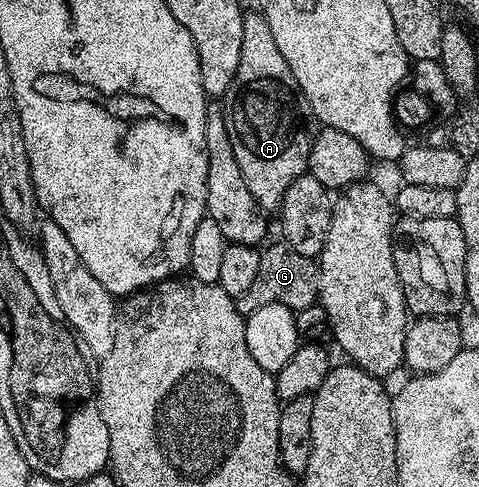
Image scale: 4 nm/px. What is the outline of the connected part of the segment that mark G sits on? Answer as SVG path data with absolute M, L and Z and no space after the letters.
M278 241L272 247L264 246L259 251L257 278L245 293L235 299L235 307L239 314L246 317L252 315L261 305L280 303L298 313L317 303L319 298L319 269L315 259L297 253L286 242Z

